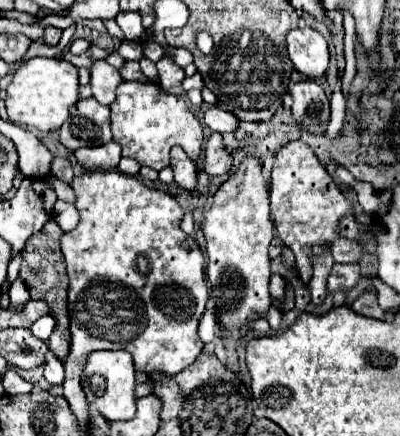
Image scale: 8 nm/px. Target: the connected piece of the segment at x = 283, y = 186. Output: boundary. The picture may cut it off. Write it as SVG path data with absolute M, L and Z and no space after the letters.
M290 141L282 145L274 155L272 183L270 183L270 205L276 231L286 247L296 255L296 265L304 283L312 279L310 251L318 243L330 243L330 251L336 263L358 263L362 255L362 245L358 241L348 241L338 235L338 221L342 215L352 211L352 203L338 189L334 179L318 161L310 145L302 141Z

